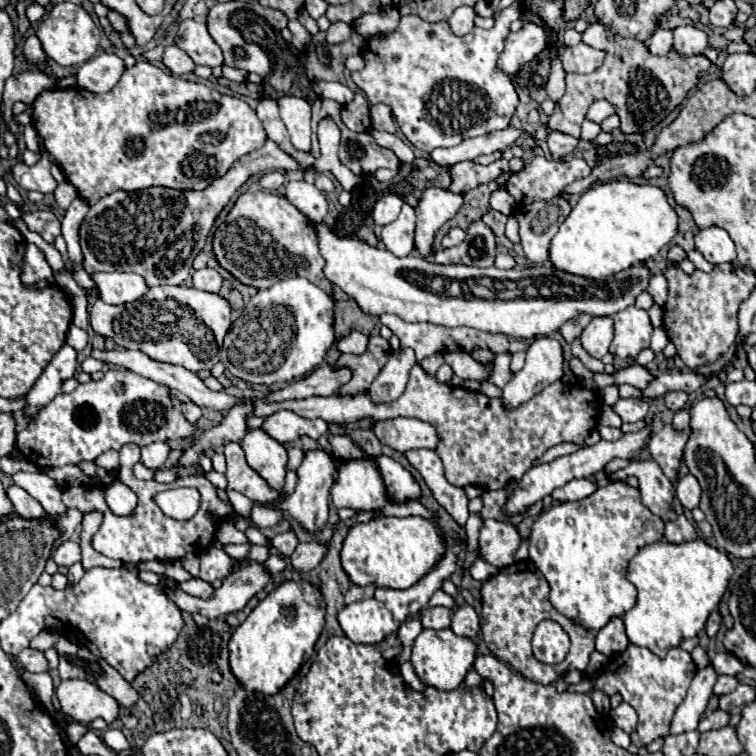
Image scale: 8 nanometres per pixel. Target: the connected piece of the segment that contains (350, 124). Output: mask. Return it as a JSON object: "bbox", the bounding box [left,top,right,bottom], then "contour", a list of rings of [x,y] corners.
{"bbox":[342,93,372,131],"contour":[[[354,93],[354,99],[348,105],[344,105],[342,121],[352,131],[370,131],[372,123],[370,123],[368,101],[362,93]]]}

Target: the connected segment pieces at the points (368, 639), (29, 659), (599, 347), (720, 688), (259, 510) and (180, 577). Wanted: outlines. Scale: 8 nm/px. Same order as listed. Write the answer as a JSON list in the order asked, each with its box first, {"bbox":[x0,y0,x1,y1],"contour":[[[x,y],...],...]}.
[{"bbox":[338,599,400,645],"contour":[[[362,599],[346,605],[340,611],[338,621],[346,637],[356,645],[380,643],[400,627],[392,613],[376,599]]]},{"bbox":[18,649,48,673],"contour":[[[24,649],[20,655],[18,655],[18,659],[22,661],[22,665],[30,671],[30,673],[44,673],[44,671],[48,671],[48,661],[46,661],[46,657],[44,657],[44,653],[42,651],[38,651],[38,649]]]},{"bbox":[580,317,614,359],"contour":[[[594,317],[588,323],[588,327],[582,331],[580,341],[582,341],[582,347],[592,357],[602,359],[608,353],[608,347],[612,343],[612,335],[614,335],[614,329],[610,323],[610,317]]]},{"bbox":[714,675,738,697],"contour":[[[722,675],[722,677],[718,677],[718,681],[716,681],[716,685],[714,685],[714,695],[720,697],[720,695],[726,695],[726,693],[732,693],[732,691],[736,689],[736,685],[738,685],[736,677]]]},{"bbox":[250,505,282,527],"contour":[[[254,505],[254,507],[252,507],[250,519],[252,519],[252,523],[258,525],[258,527],[274,527],[278,521],[282,521],[282,517],[280,517],[278,511],[268,509],[268,507],[260,507],[260,505]]]},{"bbox":[164,561,194,583],"contour":[[[168,561],[164,573],[166,573],[168,577],[176,579],[178,583],[184,583],[184,581],[188,581],[188,579],[194,579],[194,575],[190,575],[190,573],[180,565],[180,561]]]}]

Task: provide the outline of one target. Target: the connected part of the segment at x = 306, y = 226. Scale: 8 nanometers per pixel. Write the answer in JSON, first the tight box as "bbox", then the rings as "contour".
{"bbox":[212,191,334,297],"contour":[[[264,191],[244,193],[236,199],[226,219],[214,231],[212,251],[220,267],[224,267],[244,285],[270,289],[280,279],[298,275],[324,289],[330,297],[334,295],[334,285],[322,271],[324,259],[318,251],[316,225],[306,221],[300,211],[294,211],[290,203],[284,205],[278,201],[264,201]]]}

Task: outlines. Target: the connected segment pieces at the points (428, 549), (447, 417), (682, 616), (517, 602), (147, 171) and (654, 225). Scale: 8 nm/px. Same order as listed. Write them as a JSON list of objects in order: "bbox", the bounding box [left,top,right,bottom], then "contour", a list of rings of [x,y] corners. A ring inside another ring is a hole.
[{"bbox":[340,517,444,589],"contour":[[[378,517],[348,529],[340,561],[348,579],[364,587],[368,583],[388,589],[408,589],[422,579],[444,555],[444,539],[434,523],[422,517]]]},{"bbox":[94,349,598,489],"contour":[[[94,349],[94,359],[114,363],[130,369],[142,377],[148,377],[156,383],[162,383],[170,389],[178,389],[198,407],[208,407],[214,411],[228,411],[234,405],[250,403],[250,415],[268,417],[276,411],[288,409],[306,419],[324,419],[326,423],[354,423],[360,419],[386,421],[394,417],[416,417],[420,421],[430,423],[438,433],[436,453],[440,455],[446,467],[446,479],[458,487],[474,485],[480,489],[502,489],[510,481],[522,479],[522,475],[532,467],[532,461],[538,459],[546,449],[558,443],[576,443],[584,445],[584,439],[592,431],[598,413],[598,397],[594,391],[584,389],[582,385],[562,385],[556,381],[526,401],[522,407],[514,411],[506,411],[500,399],[490,399],[482,393],[468,391],[464,387],[452,387],[436,381],[434,375],[428,375],[420,365],[414,365],[410,371],[410,381],[402,397],[392,403],[374,403],[370,393],[356,395],[330,395],[330,397],[306,397],[292,401],[264,401],[260,397],[234,397],[228,393],[216,393],[198,379],[196,373],[186,371],[184,367],[174,367],[168,363],[152,361],[142,351],[98,351]]]},{"bbox":[622,539,734,659],"contour":[[[696,539],[690,543],[680,543],[680,545],[674,545],[668,541],[658,541],[652,545],[646,545],[630,559],[628,571],[626,571],[626,579],[638,591],[634,607],[622,615],[628,641],[632,645],[650,649],[654,655],[664,659],[668,649],[678,647],[684,639],[696,637],[704,629],[706,619],[708,619],[710,611],[714,611],[718,607],[732,573],[734,573],[734,567],[732,567],[728,555],[718,551],[716,547],[706,545],[702,539]]]},{"bbox":[482,559,596,685],"contour":[[[530,559],[520,561],[520,563],[512,563],[508,567],[500,569],[498,575],[490,577],[482,585],[482,637],[488,645],[488,649],[500,661],[506,661],[524,679],[542,683],[542,685],[554,683],[558,677],[564,677],[564,673],[570,669],[578,669],[584,673],[588,667],[590,653],[594,651],[594,639],[596,639],[594,631],[566,619],[562,613],[558,613],[552,607],[548,593],[550,593],[550,587],[548,587],[546,579],[542,579],[542,575],[538,575],[538,569],[534,567],[534,563],[530,563]],[[542,619],[558,621],[564,627],[564,631],[570,635],[570,641],[572,641],[570,653],[566,655],[566,661],[562,661],[558,665],[538,663],[536,657],[532,655],[530,641],[532,641],[536,625]]]},{"bbox":[34,59,266,205],"contour":[[[146,59],[126,69],[112,91],[104,95],[82,91],[80,87],[44,91],[34,101],[34,119],[66,119],[66,145],[44,145],[44,149],[50,153],[50,159],[60,165],[78,195],[90,205],[120,189],[136,191],[160,185],[180,191],[202,191],[216,177],[222,177],[234,161],[260,149],[266,141],[266,131],[246,101],[220,95],[208,85],[168,75]],[[70,119],[76,119],[74,127],[70,127]]]},{"bbox":[550,179,678,279],"contour":[[[628,179],[598,183],[580,195],[578,203],[552,237],[550,261],[560,271],[602,279],[658,255],[678,233],[676,223],[678,217],[662,189],[654,185],[634,185]]]}]

